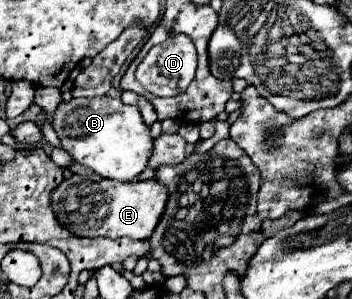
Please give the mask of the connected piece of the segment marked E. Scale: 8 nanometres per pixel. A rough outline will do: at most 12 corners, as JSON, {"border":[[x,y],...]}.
{"border":[[66,180],[50,194],[80,238],[146,240],[166,206],[156,180]]}

